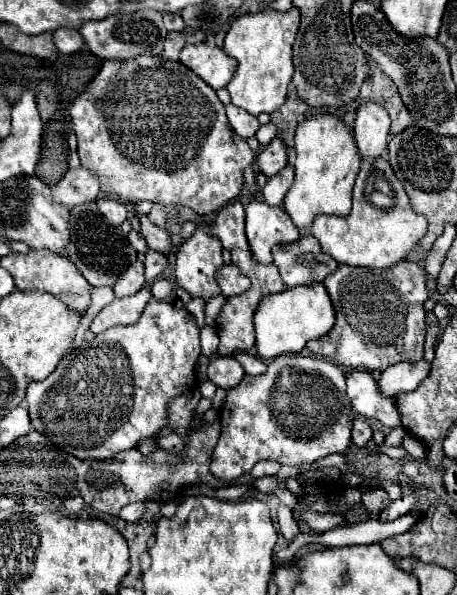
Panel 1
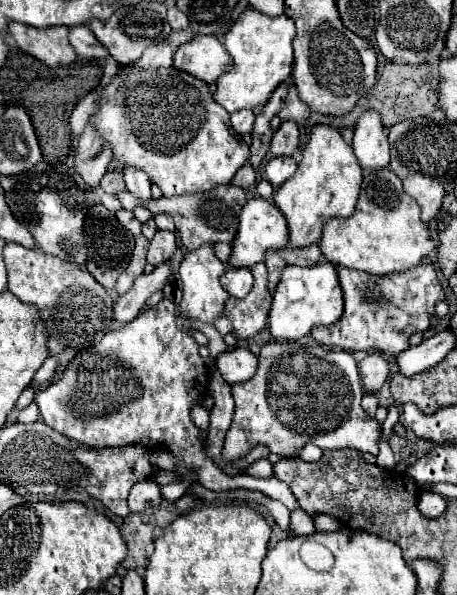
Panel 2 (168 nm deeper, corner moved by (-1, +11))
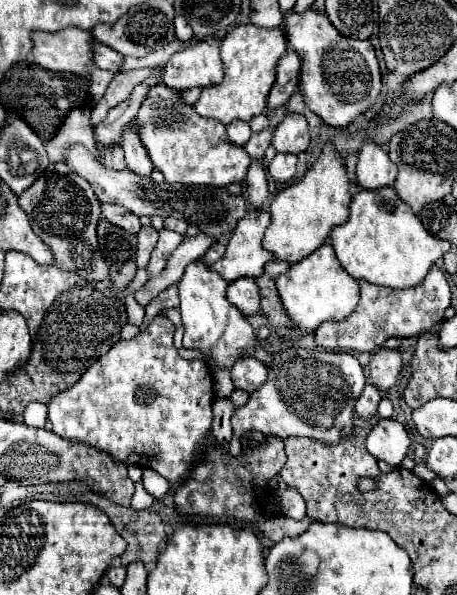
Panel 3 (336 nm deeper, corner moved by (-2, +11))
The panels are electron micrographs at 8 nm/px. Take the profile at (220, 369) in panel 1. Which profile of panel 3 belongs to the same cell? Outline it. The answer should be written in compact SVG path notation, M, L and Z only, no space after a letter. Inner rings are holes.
M241 356L231 366L231 380L235 388L253 392L267 378L267 366L253 356Z

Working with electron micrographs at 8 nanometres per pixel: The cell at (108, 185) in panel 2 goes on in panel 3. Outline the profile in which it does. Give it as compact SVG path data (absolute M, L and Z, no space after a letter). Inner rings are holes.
M117 144L115 148L107 148L103 152L103 164L107 168L113 168L113 170L123 170L125 168L125 160L123 160L123 150L121 146Z

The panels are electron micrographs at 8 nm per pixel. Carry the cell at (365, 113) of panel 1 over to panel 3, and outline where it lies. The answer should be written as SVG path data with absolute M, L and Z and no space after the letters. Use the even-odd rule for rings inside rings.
M373 140L363 142L357 158L357 182L361 188L375 190L395 182L397 166L389 160L387 152Z

